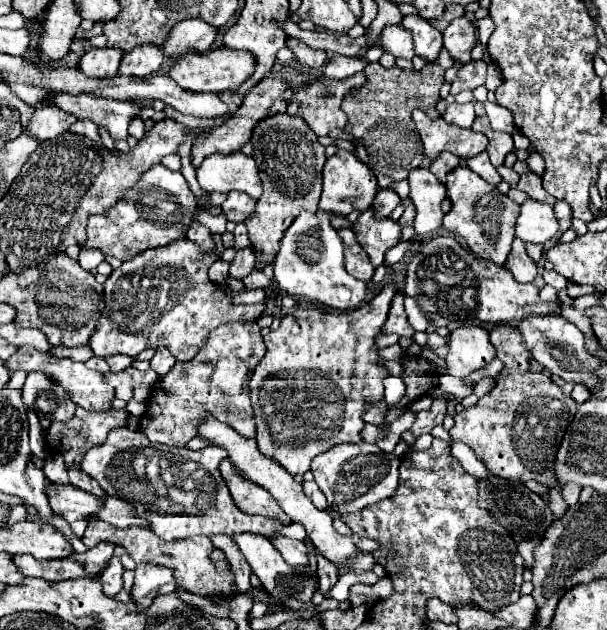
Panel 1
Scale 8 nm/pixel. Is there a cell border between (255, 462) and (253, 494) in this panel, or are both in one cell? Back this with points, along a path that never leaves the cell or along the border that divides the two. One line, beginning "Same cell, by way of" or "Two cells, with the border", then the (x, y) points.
Two cells, with the border (244, 477), (268, 490), (280, 503), (282, 510), (290, 517), (292, 523)

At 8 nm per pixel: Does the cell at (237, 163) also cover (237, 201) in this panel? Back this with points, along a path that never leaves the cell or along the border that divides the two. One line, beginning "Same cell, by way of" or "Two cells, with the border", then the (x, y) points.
Two cells, with the border (227, 193), (231, 191), (244, 192), (244, 194), (247, 194), (248, 196), (250, 196), (250, 198), (253, 198), (257, 201)

